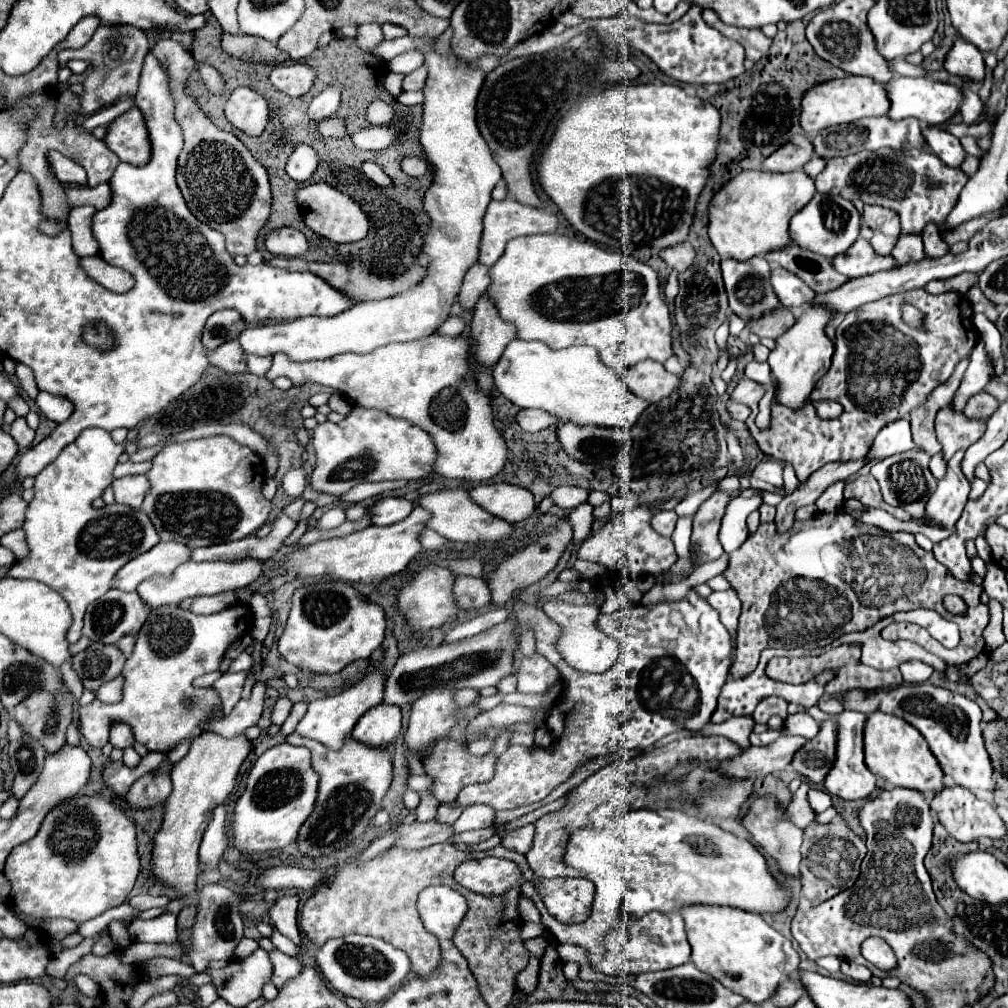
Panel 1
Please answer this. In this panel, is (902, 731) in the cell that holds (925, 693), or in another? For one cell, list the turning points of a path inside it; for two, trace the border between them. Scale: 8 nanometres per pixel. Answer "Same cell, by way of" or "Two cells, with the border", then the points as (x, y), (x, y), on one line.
Two cells, with the border (868, 714), (878, 710), (884, 711), (885, 713), (903, 718), (913, 727), (916, 727), (927, 740), (944, 774)

